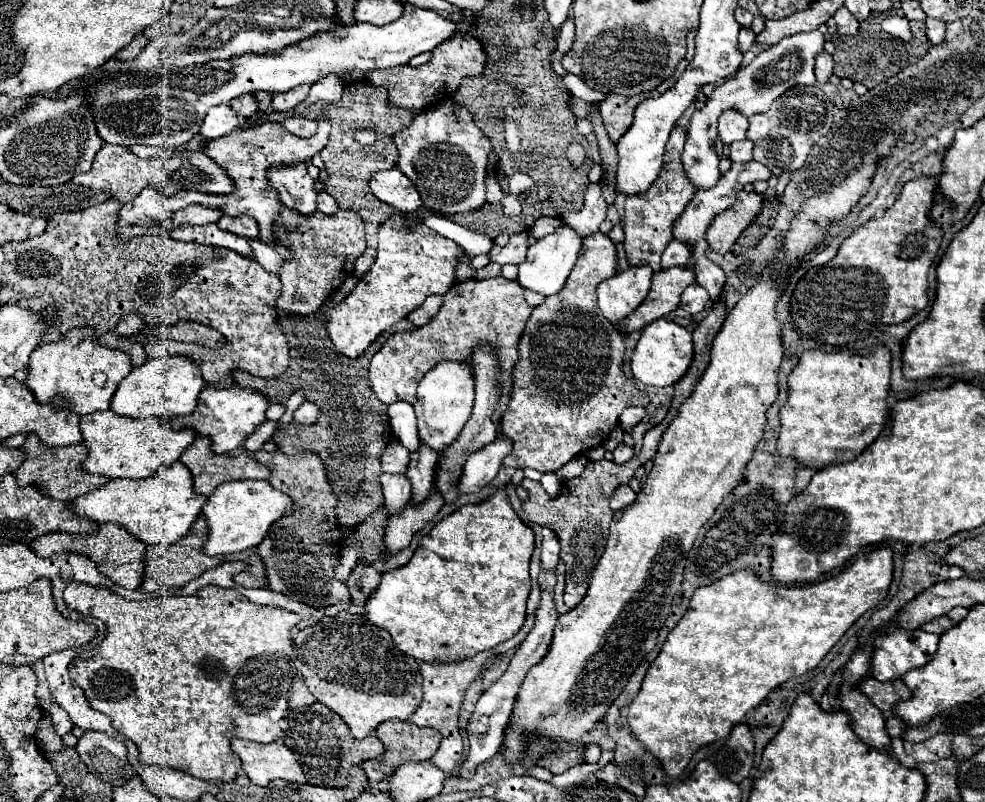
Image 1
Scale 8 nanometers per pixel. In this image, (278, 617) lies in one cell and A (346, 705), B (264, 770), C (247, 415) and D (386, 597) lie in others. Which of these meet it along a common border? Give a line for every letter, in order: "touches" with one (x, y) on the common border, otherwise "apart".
A: touches (292, 639)
B: touches (248, 740)
C: apart
D: apart

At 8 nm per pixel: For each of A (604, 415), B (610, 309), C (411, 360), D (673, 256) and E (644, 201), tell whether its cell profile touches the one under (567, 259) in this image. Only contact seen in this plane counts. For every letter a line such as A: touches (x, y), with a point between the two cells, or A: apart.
A: touches (569, 272)
B: apart
C: touches (520, 285)
D: apart
E: apart

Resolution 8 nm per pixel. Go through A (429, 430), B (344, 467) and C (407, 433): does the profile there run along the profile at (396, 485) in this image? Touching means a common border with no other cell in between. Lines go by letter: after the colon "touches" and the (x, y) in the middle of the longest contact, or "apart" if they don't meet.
A: apart
B: touches (380, 489)
C: apart

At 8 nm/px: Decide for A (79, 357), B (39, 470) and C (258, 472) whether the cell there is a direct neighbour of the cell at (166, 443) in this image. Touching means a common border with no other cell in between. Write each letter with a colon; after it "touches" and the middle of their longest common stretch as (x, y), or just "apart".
A: touches (94, 411)
B: touches (83, 461)
C: touches (187, 448)

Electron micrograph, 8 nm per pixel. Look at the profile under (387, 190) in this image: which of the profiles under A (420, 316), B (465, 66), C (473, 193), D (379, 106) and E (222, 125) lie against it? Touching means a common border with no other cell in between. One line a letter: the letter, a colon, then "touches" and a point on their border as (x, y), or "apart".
A: apart
B: apart
C: touches (411, 183)
D: touches (375, 195)
E: apart

